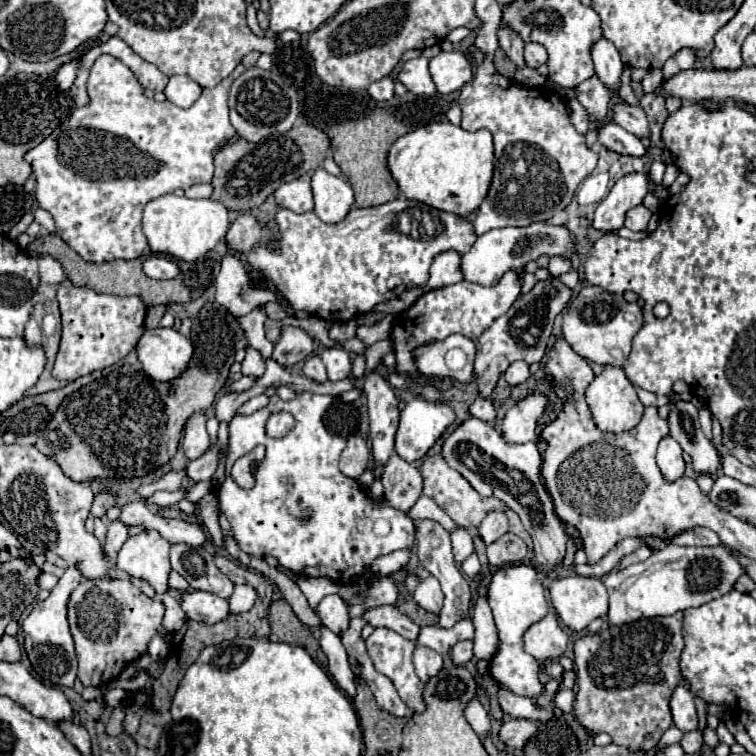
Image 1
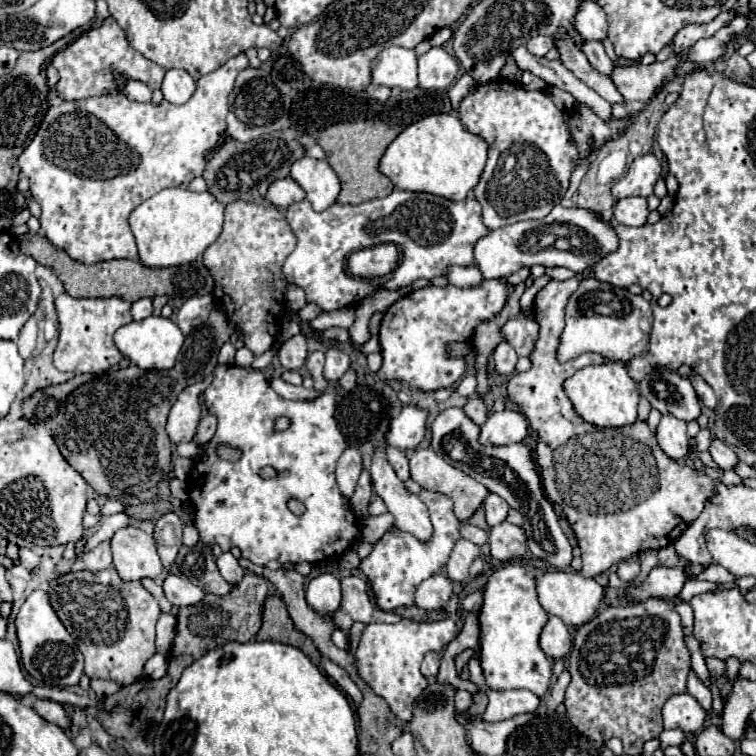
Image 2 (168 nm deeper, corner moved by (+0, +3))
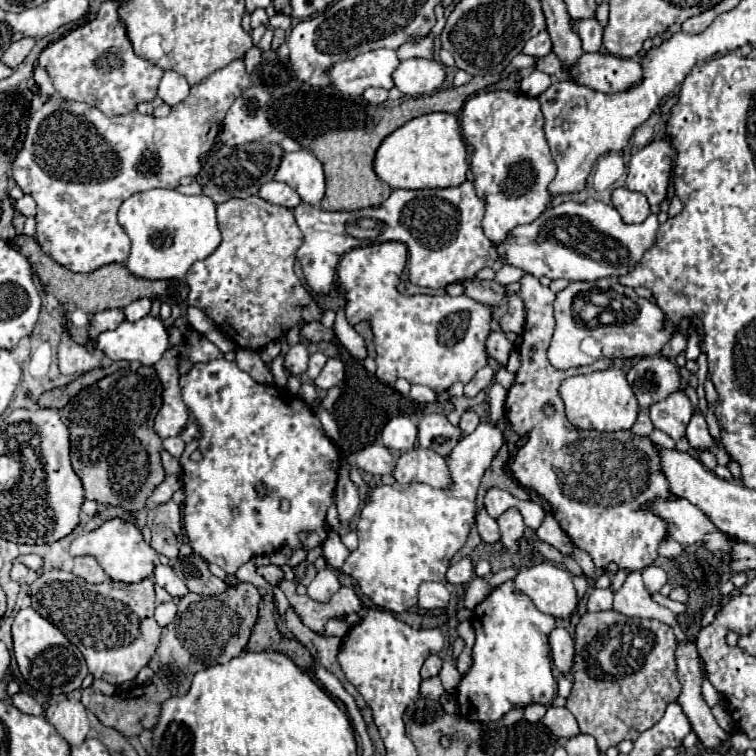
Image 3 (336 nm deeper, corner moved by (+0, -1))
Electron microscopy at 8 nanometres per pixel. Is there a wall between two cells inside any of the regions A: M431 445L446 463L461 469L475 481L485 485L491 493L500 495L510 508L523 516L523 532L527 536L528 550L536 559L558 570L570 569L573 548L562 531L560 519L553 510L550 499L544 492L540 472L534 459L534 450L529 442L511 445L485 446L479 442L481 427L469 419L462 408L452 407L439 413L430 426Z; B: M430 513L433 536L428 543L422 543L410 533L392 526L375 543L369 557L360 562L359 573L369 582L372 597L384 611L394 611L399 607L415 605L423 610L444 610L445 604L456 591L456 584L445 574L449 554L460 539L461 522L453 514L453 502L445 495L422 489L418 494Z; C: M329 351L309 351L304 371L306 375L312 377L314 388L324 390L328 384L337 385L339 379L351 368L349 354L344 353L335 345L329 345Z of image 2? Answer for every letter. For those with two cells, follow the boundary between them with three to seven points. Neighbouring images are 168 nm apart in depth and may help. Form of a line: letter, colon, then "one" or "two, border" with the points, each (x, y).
A: one
B: two, border (442, 571), (431, 574), (418, 585), (414, 593), (414, 603)
C: two, border (324, 351), (323, 375), (329, 382)

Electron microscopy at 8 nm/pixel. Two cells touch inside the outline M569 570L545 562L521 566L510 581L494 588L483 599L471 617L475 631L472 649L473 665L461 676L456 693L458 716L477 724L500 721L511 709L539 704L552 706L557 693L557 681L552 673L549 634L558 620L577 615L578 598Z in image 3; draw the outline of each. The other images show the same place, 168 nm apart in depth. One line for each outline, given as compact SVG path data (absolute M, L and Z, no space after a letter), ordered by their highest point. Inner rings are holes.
M545 562L532 564L532 566L521 566L519 573L512 579L514 592L522 594L535 604L535 607L546 615L551 615L559 621L561 619L569 619L571 615L577 615L578 598L575 587L573 587L573 576L569 570L557 567L556 563Z
M512 580L494 588L473 611L473 665L461 676L456 693L458 716L477 724L500 721L511 709L539 704L552 706L557 681L552 673L549 634L558 619L539 611L529 597L516 594Z

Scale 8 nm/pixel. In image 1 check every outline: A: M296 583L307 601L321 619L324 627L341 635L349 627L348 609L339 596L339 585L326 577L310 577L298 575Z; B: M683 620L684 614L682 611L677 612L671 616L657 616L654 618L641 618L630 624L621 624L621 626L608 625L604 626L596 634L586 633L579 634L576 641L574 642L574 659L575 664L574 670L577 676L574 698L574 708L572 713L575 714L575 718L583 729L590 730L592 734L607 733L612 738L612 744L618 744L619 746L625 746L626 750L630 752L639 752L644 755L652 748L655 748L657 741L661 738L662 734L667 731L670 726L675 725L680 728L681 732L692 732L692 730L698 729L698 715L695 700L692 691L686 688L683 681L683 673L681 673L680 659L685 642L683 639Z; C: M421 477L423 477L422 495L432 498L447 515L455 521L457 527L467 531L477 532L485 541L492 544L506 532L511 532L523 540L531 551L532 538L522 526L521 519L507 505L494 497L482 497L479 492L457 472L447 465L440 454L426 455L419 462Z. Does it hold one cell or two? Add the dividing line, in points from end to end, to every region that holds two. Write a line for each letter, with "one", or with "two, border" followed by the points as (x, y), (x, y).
A: two, border (338, 593), (327, 593), (317, 603), (315, 609)
B: two, border (682, 683), (670, 695), (669, 709), (673, 724)
C: two, border (475, 531), (480, 522), (492, 509), (504, 512), (508, 531)

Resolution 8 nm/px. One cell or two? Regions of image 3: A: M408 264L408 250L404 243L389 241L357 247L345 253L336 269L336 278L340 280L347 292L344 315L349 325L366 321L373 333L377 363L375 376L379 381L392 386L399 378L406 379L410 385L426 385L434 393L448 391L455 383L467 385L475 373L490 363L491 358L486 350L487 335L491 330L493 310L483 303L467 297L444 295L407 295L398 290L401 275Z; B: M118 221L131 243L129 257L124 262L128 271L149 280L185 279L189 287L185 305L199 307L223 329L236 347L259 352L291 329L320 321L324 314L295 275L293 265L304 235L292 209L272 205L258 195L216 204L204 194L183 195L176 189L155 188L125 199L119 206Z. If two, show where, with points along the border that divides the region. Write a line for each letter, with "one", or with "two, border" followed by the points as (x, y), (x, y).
A: one
B: two, border (216, 204), (220, 243), (207, 256), (196, 261), (185, 278)

